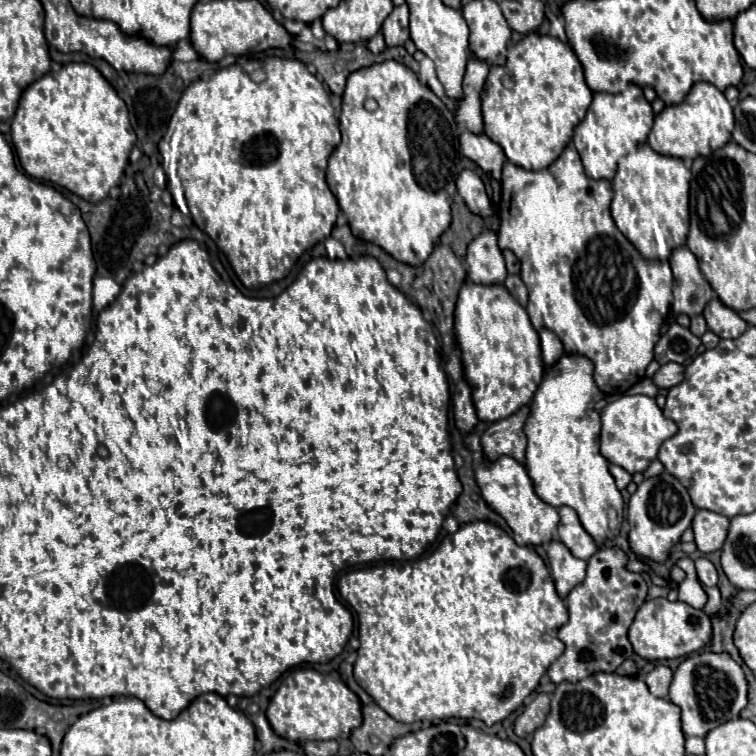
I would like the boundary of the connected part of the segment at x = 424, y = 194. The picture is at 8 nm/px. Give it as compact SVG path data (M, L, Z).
M386 60L350 74L342 96L340 132L342 142L328 159L326 180L340 210L348 218L352 234L384 248L398 262L410 266L424 264L434 250L434 244L452 222L450 202L456 194L456 176L462 170L458 150L446 136L458 132L454 114L444 108L442 100L434 96L430 88L420 84L408 66Z

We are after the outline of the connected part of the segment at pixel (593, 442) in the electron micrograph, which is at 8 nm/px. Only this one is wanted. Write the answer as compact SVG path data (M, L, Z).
M566 354L550 370L546 370L546 376L534 396L532 414L526 420L526 428L524 428L528 436L526 470L540 498L554 508L560 506L574 508L584 530L594 538L598 546L602 546L606 540L612 540L620 532L624 520L624 500L620 490L614 484L612 474L608 472L608 460L600 454L600 414L594 410L594 404L602 400L604 394L594 384L592 372L594 366L588 358L566 356Z

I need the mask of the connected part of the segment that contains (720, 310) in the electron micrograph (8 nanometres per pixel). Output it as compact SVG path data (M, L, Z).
M716 296L704 308L704 318L708 322L708 328L720 338L738 338L748 328L748 324L738 316L738 312L724 306Z

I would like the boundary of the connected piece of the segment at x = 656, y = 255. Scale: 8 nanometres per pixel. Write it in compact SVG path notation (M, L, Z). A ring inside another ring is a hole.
M640 144L618 162L612 186L612 218L646 260L668 260L674 248L686 244L690 226L690 170L684 160L656 154L648 144Z

